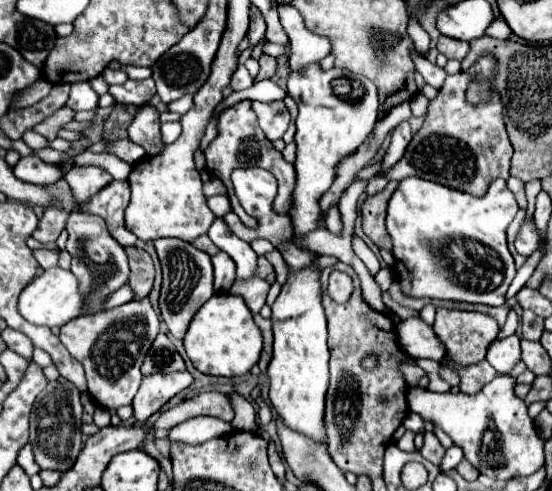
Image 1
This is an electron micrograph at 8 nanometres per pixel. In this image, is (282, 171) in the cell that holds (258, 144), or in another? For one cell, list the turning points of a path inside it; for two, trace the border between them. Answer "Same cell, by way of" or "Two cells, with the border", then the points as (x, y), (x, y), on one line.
Same cell, by way of (273, 154)

